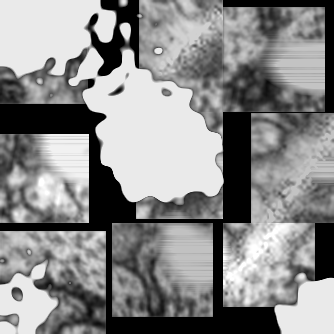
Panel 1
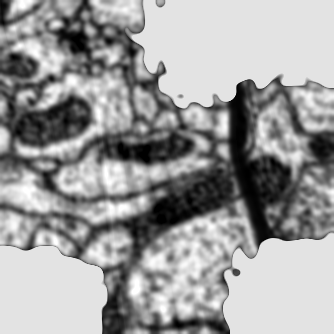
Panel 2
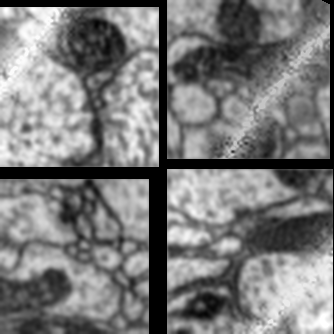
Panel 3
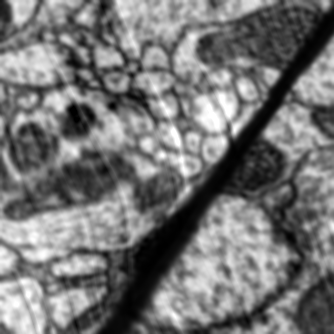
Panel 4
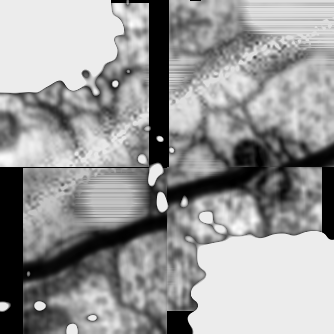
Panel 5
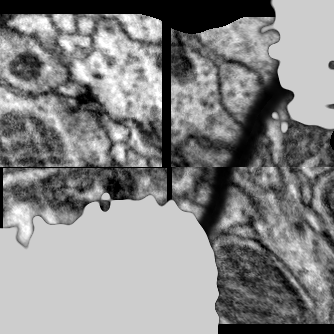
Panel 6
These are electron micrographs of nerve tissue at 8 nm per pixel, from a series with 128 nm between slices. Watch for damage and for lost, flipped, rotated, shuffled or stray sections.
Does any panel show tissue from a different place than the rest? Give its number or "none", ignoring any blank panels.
6

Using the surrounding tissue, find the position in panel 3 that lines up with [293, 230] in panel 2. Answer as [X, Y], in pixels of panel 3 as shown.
[110, 92]

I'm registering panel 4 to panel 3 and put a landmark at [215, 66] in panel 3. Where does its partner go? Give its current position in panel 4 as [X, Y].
[217, 57]

